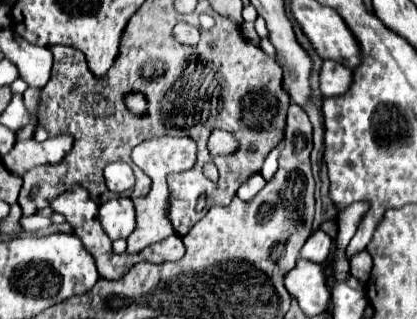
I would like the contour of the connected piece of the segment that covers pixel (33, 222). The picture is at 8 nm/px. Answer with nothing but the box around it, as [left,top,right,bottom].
[20,215,52,231]

